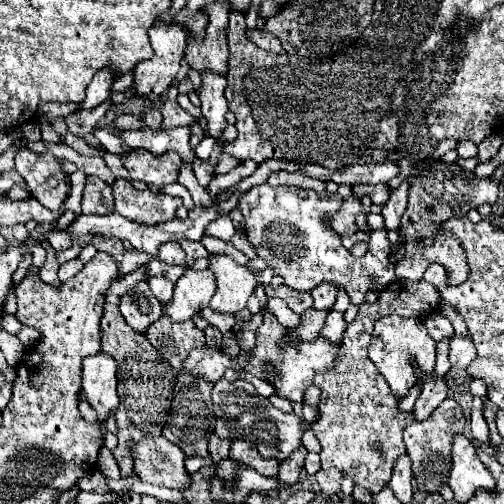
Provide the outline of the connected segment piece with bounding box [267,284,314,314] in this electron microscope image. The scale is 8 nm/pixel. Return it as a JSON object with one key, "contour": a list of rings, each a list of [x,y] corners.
{"contour":[[[282,284],[282,286],[278,286],[276,289],[270,286],[267,287],[267,295],[269,297],[282,298],[288,304],[288,308],[292,308],[292,312],[296,312],[296,314],[304,314],[312,306],[312,302],[314,302],[308,292],[300,292],[300,290],[288,288],[286,284]]]}

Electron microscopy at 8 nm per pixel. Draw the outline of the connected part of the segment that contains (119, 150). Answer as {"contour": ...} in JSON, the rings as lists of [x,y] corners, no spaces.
{"contour":[[[94,128],[92,130],[92,134],[100,140],[100,144],[110,152],[110,154],[124,154],[124,152],[128,152],[130,148],[116,136],[116,134],[112,134],[110,130],[104,130],[104,128]]]}

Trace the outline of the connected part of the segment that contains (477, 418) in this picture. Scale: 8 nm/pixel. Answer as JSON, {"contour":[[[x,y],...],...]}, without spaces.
{"contour":[[[472,410],[470,428],[472,428],[472,436],[474,436],[476,444],[490,444],[490,430],[482,416],[482,410]]]}

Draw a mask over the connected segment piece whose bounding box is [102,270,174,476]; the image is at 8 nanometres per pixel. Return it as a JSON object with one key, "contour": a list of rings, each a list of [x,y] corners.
{"contour":[[[134,270],[130,274],[124,274],[124,278],[116,278],[114,284],[108,288],[106,304],[104,304],[104,318],[102,318],[102,352],[108,352],[118,365],[117,391],[120,403],[114,414],[116,424],[118,424],[118,434],[116,434],[118,446],[114,450],[114,456],[116,456],[122,476],[130,476],[134,472],[130,442],[136,442],[144,436],[153,437],[162,434],[162,424],[164,420],[168,420],[168,412],[172,410],[168,408],[168,384],[174,380],[174,376],[170,376],[172,370],[164,364],[156,348],[152,348],[148,338],[140,332],[134,332],[118,310],[120,296],[128,292],[128,288],[132,288],[140,280],[146,280],[144,270]]]}

